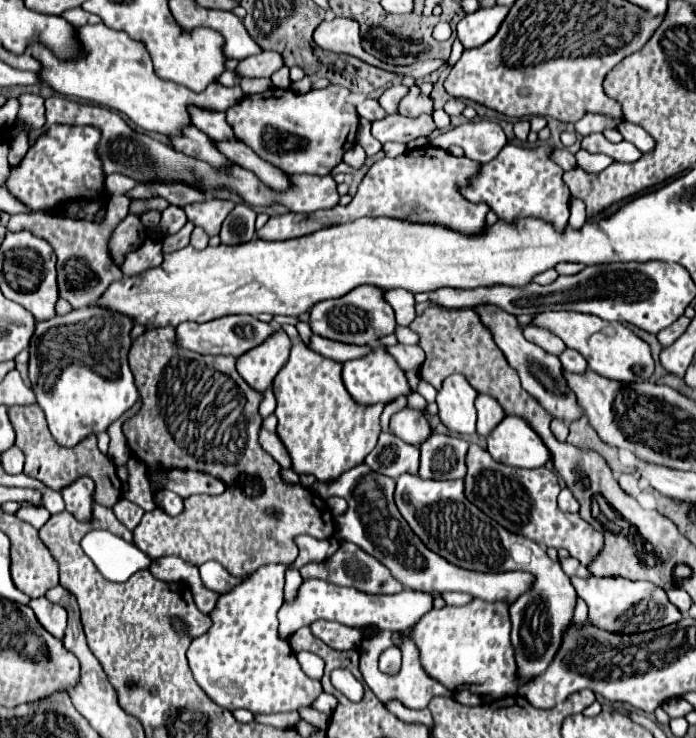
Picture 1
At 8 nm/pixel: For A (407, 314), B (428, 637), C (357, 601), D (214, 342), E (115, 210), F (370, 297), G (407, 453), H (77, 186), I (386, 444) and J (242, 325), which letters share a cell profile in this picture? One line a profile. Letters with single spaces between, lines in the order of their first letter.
A
B
C
D J
E
F
G I
H

